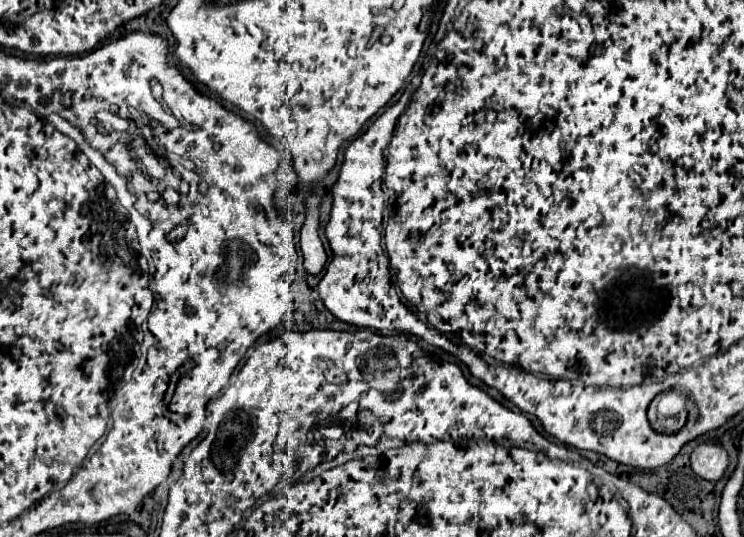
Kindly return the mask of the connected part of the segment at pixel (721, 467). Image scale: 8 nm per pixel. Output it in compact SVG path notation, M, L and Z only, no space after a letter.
M698 444L692 454L690 454L690 464L692 464L692 470L700 476L700 478L706 478L710 482L716 482L724 476L726 468L728 468L728 454L722 446L718 444Z

